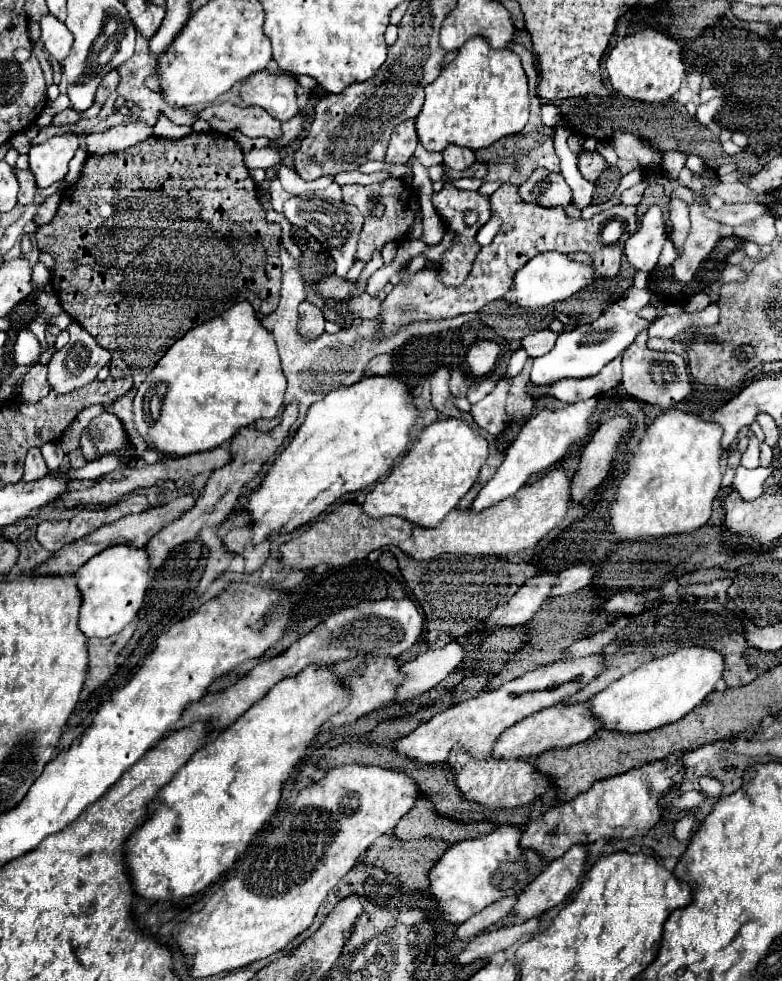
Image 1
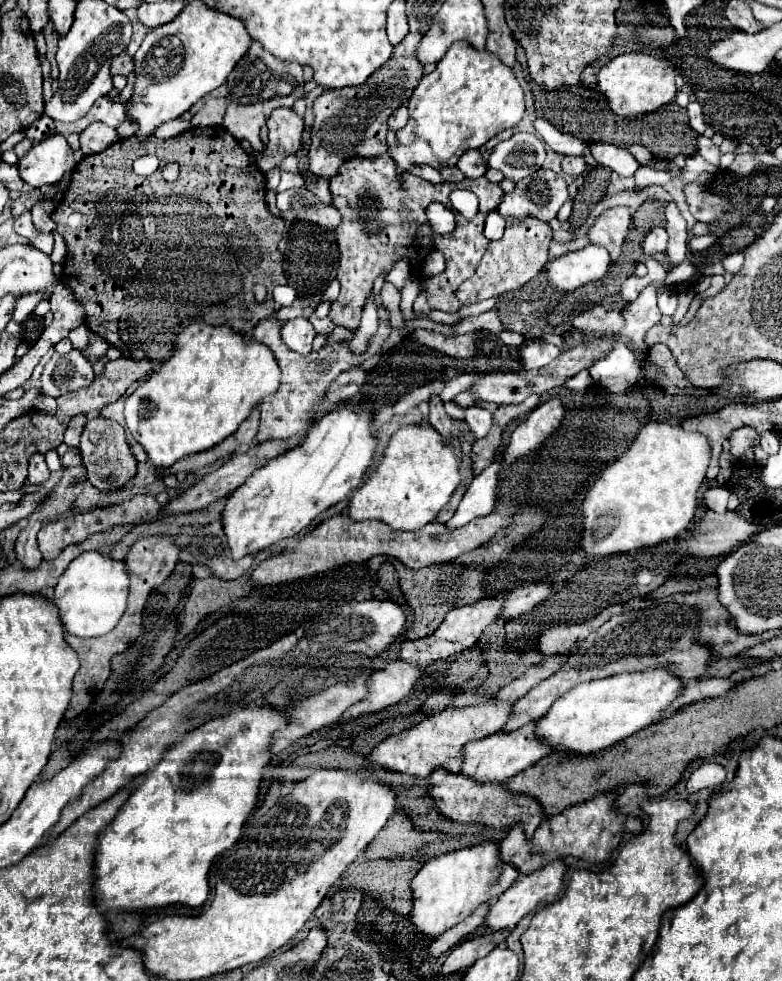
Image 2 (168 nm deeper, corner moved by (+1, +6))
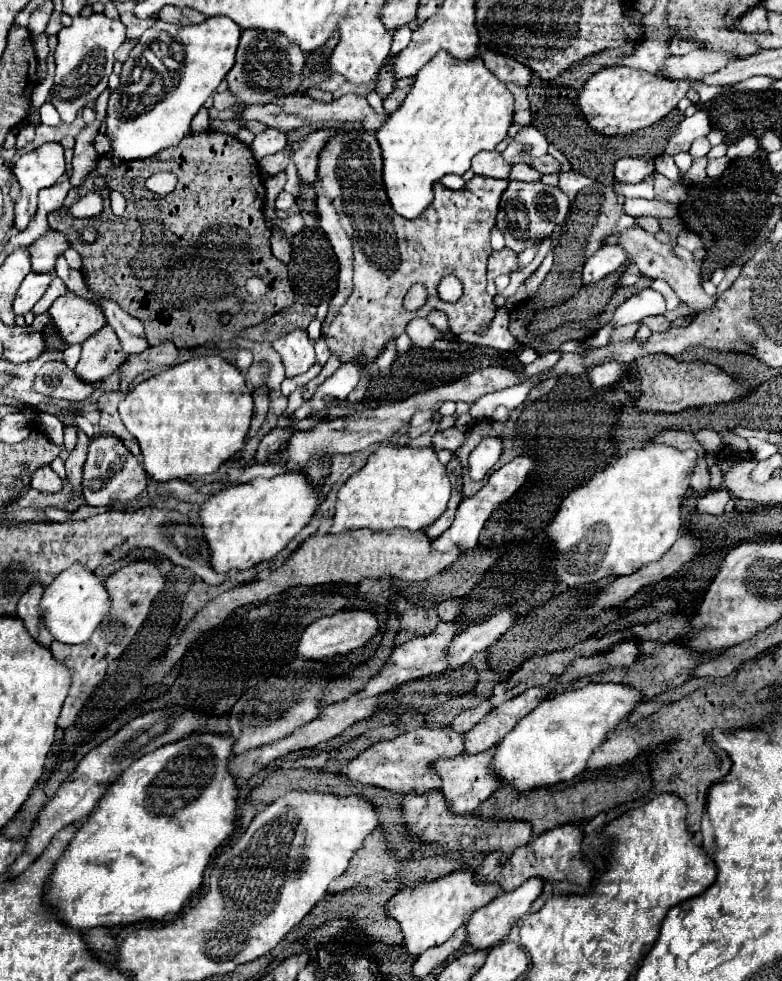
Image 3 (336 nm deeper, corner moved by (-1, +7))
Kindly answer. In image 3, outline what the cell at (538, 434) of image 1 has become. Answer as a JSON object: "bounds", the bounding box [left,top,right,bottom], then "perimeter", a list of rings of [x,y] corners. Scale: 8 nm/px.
{"bounds":[432,456,536,552],"perimeter":[[[521,456],[516,457],[510,463],[492,472],[490,478],[488,478],[488,482],[486,482],[476,494],[466,496],[466,498],[460,502],[452,526],[450,526],[442,536],[438,536],[438,538],[432,542],[432,548],[434,548],[434,550],[440,550],[440,552],[446,552],[446,550],[450,550],[450,548],[456,546],[456,544],[458,544],[462,550],[474,548],[474,546],[478,544],[480,530],[484,528],[484,524],[486,524],[486,520],[490,518],[492,510],[494,510],[502,500],[509,500],[514,493],[522,487],[526,481],[527,474],[532,470],[534,464],[536,464],[534,459]]]}

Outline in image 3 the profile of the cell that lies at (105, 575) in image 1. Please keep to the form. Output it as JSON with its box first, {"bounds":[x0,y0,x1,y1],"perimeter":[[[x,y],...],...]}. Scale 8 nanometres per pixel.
{"bounds":[40,562,112,644],"perimeter":[[[74,562],[68,570],[56,576],[56,580],[46,588],[40,600],[42,616],[46,620],[48,630],[52,632],[54,640],[60,640],[64,644],[86,642],[94,634],[94,630],[102,624],[102,620],[108,616],[110,606],[112,602],[110,602],[104,582],[80,562]]]}

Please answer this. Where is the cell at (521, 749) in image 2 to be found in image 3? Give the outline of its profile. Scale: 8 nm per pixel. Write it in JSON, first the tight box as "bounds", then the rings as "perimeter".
{"bounds":[436,746,502,814],"perimeter":[[[492,746],[490,750],[480,752],[480,754],[458,754],[454,758],[436,760],[436,770],[442,776],[442,788],[440,790],[448,798],[448,804],[450,804],[450,808],[454,812],[464,814],[464,812],[476,810],[494,790],[498,790],[502,786],[500,784],[500,776],[490,766],[492,758],[496,754],[496,748],[498,746]]]}

